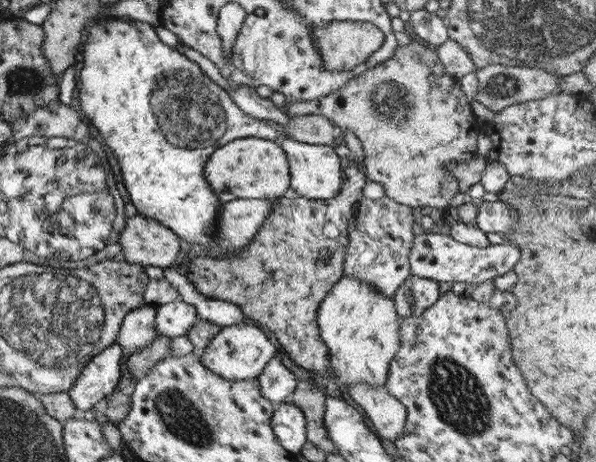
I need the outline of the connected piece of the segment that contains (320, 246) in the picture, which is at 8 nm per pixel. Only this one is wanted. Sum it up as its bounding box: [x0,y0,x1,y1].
[185,157,365,385]

